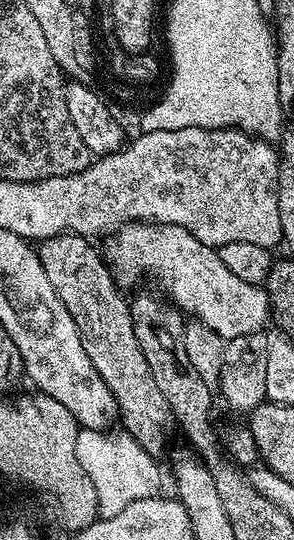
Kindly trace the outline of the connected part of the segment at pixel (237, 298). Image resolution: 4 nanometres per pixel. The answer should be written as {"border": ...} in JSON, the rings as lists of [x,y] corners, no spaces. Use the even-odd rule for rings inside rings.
{"border":[[[133,221],[109,238],[108,264],[119,286],[134,285],[141,277],[155,277],[157,288],[174,302],[187,318],[203,321],[223,339],[263,332],[271,320],[270,296],[265,288],[232,275],[224,267],[217,248],[200,243],[184,227]]]}

